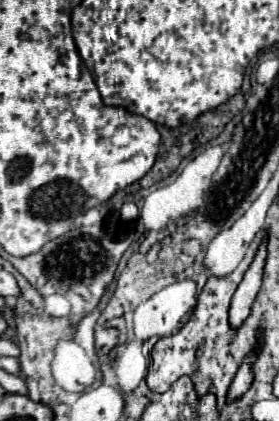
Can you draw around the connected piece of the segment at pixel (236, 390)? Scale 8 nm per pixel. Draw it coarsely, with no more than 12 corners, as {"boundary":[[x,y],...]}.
{"boundary":[[254,353],[244,359],[230,385],[228,401],[238,399],[252,383]]}

